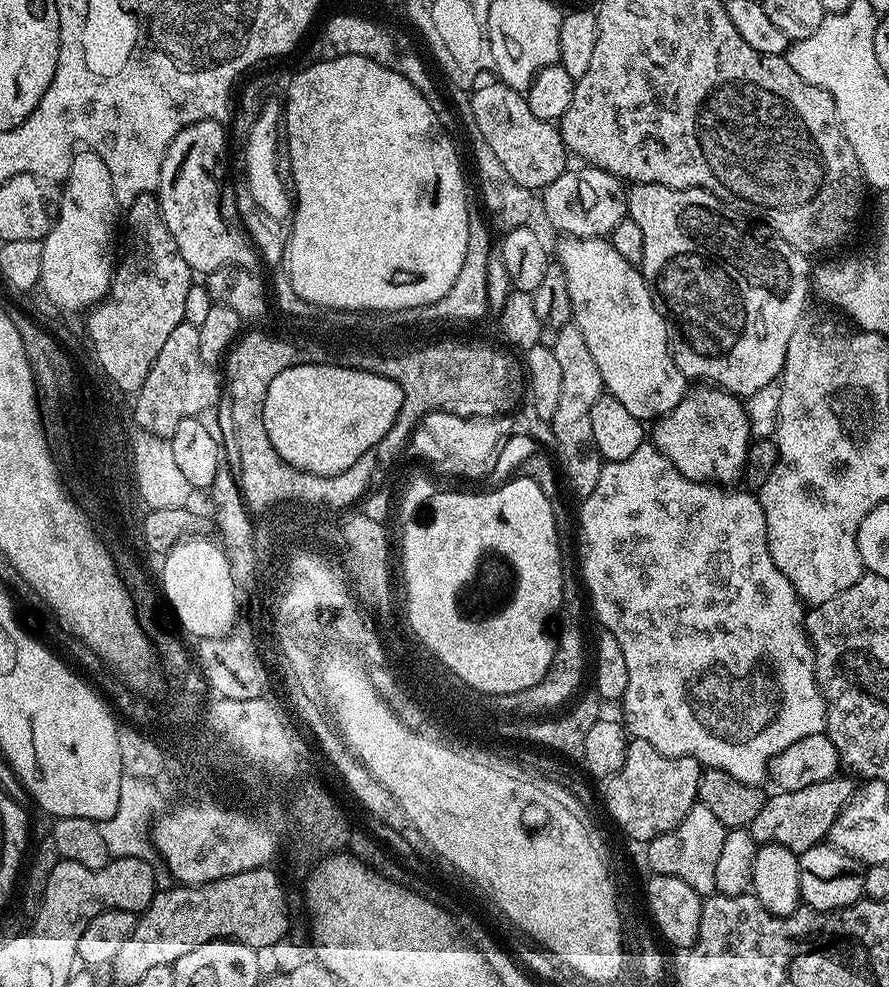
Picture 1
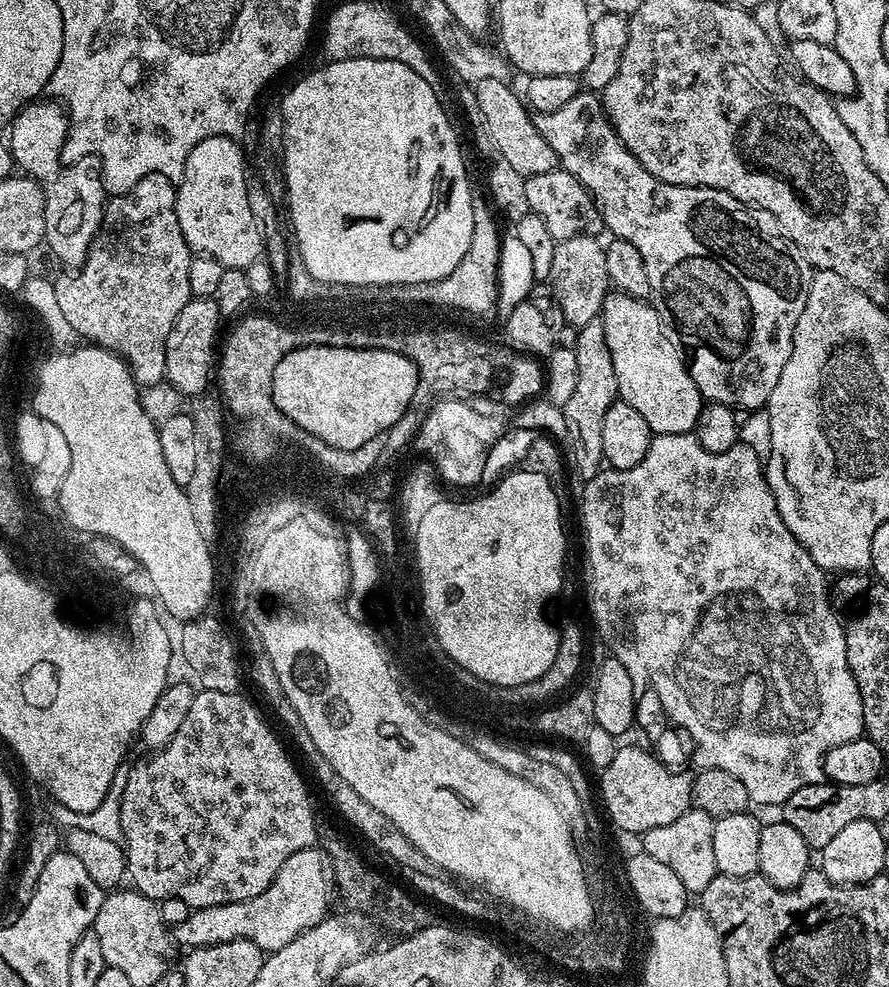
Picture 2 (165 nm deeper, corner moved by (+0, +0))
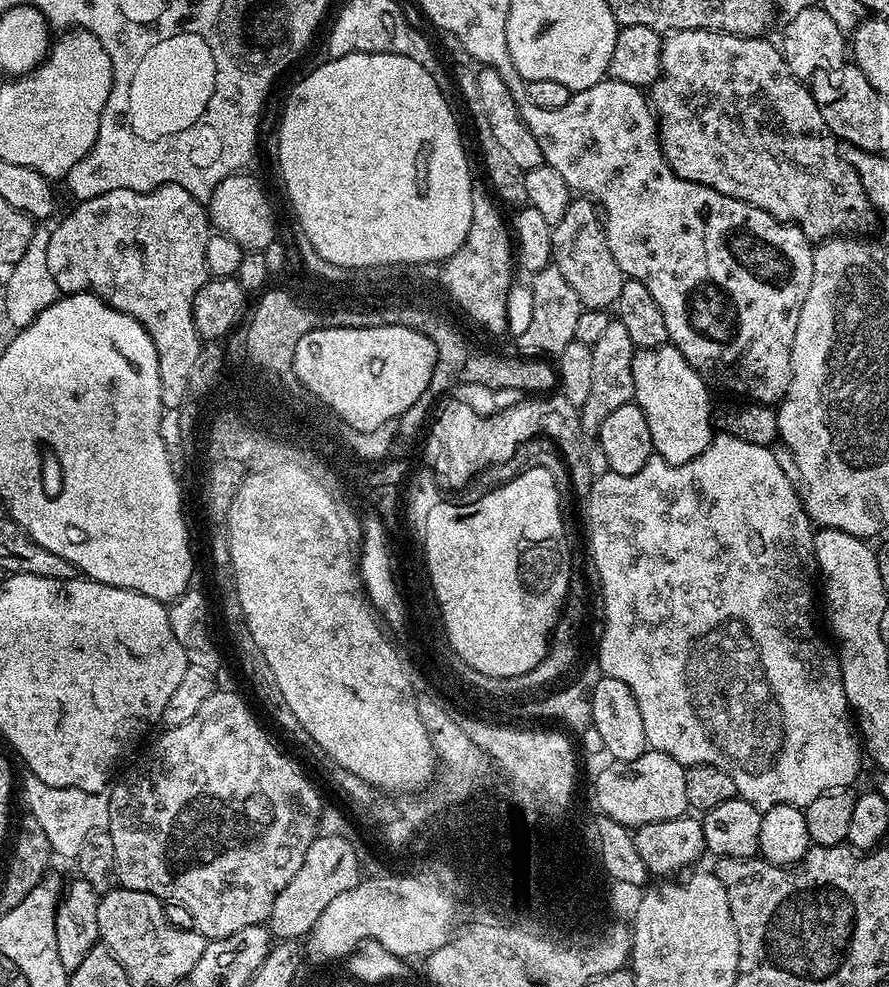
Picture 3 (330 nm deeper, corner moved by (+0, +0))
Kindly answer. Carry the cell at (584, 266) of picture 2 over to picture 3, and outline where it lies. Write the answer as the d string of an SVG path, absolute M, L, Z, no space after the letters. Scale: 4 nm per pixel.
M576 198L568 205L566 214L557 222L552 230L552 264L566 278L570 290L578 294L581 305L584 308L611 309L618 298L618 290L622 290L626 279L618 262L614 262L614 254L610 254L608 239L604 233L604 221L602 213L595 203L588 198Z

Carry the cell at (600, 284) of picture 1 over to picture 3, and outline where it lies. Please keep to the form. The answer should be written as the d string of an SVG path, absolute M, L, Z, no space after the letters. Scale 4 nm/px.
M675 346L641 348L633 351L634 402L646 414L655 455L671 464L698 458L714 435L714 403L708 397L709 385L686 362Z

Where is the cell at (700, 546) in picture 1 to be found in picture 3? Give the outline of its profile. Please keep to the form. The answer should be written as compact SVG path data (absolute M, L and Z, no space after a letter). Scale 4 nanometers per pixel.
M720 432L713 435L711 442L706 446L706 450L702 450L702 454L698 454L698 458L690 458L690 462L671 464L662 459L661 456L654 454L646 462L646 466L642 466L642 470L638 470L638 474L623 476L607 470L601 471L601 476L599 473L593 479L587 497L583 501L583 504L585 503L584 520L588 523L588 544L592 547L592 564L596 567L596 576L600 579L600 596L604 599L604 633L600 636L600 655L598 655L601 673L610 678L618 678L618 682L626 682L626 686L630 686L630 694L634 694L634 698L638 702L638 710L642 714L642 726L646 726L646 738L651 751L664 752L667 756L674 758L679 764L685 766L709 764L710 766L718 766L718 770L726 770L726 774L730 774L730 778L734 782L737 797L750 802L755 808L761 810L773 808L779 804L804 808L810 802L814 802L814 798L818 798L818 794L826 794L826 790L855 785L856 775L860 772L860 752L862 756L862 744L858 739L853 717L850 715L846 690L842 686L840 661L833 645L831 648L826 641L820 640L820 632L816 629L815 622L812 621L812 579L815 581L818 576L814 525L808 519L808 511L804 508L804 501L793 477L790 472L790 477L788 477L788 472L784 468L787 467L778 458L774 458L769 445L751 444L742 438L734 438L730 434Z

